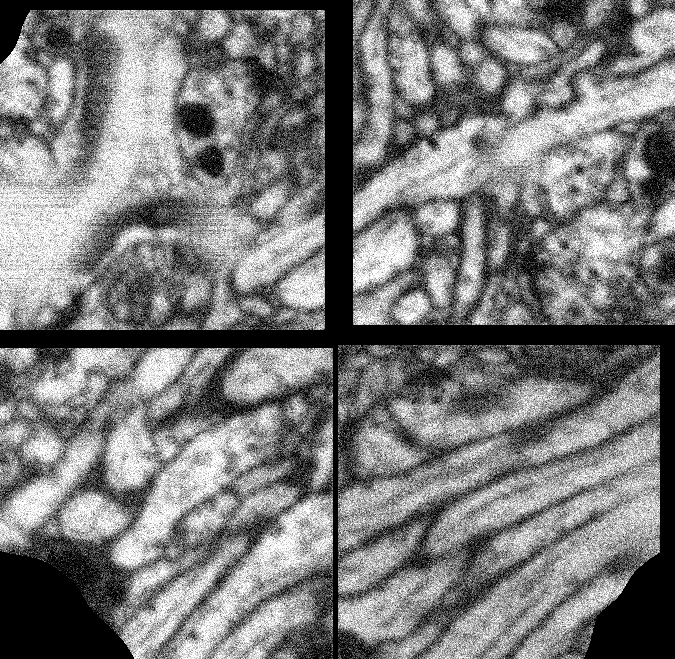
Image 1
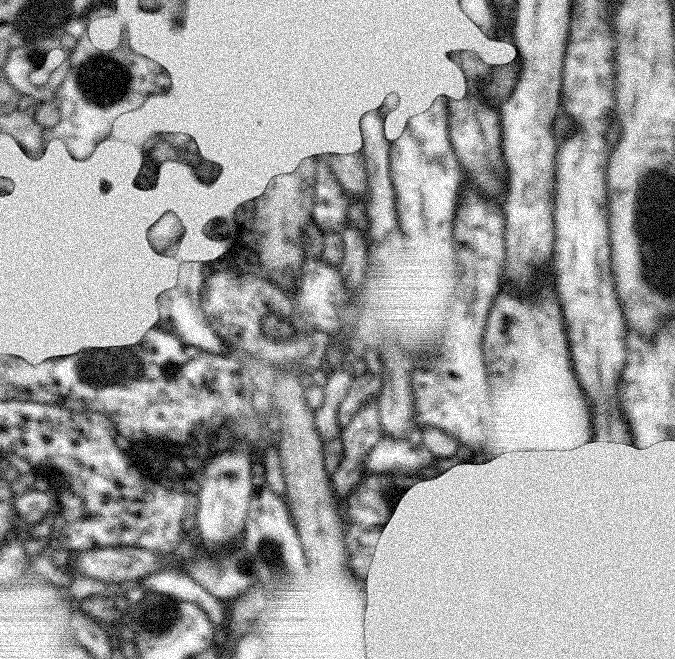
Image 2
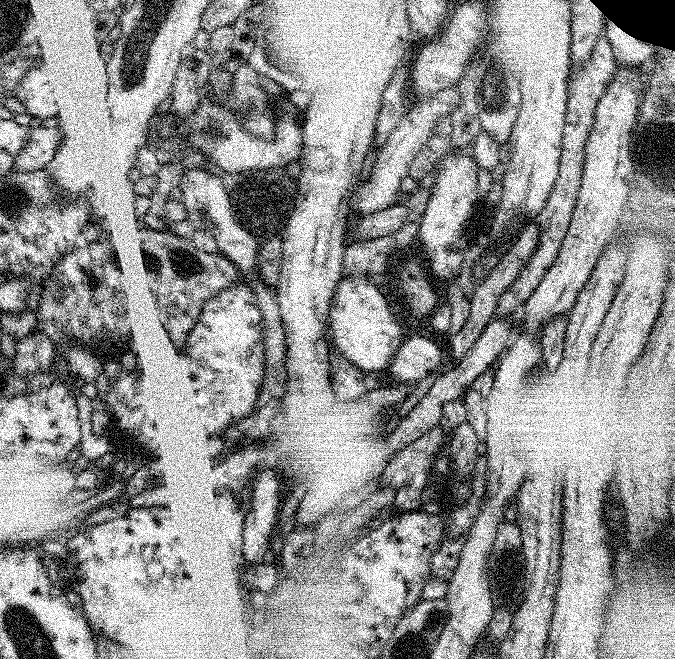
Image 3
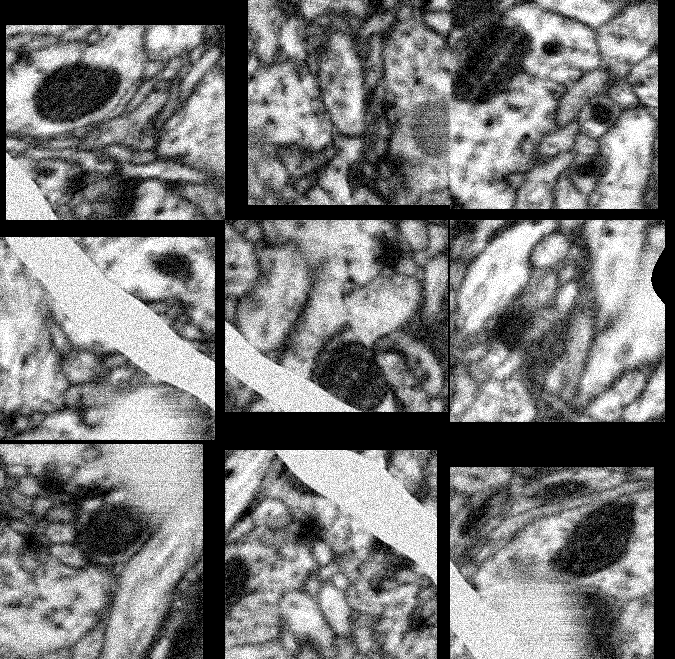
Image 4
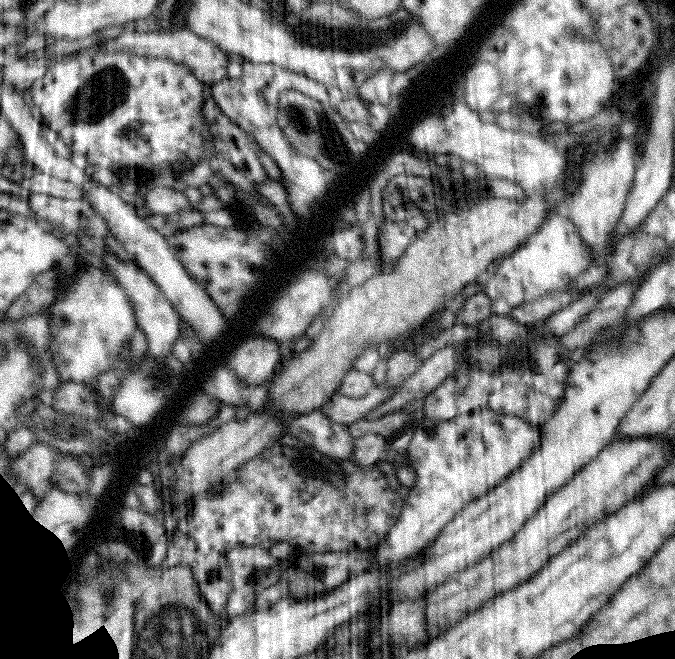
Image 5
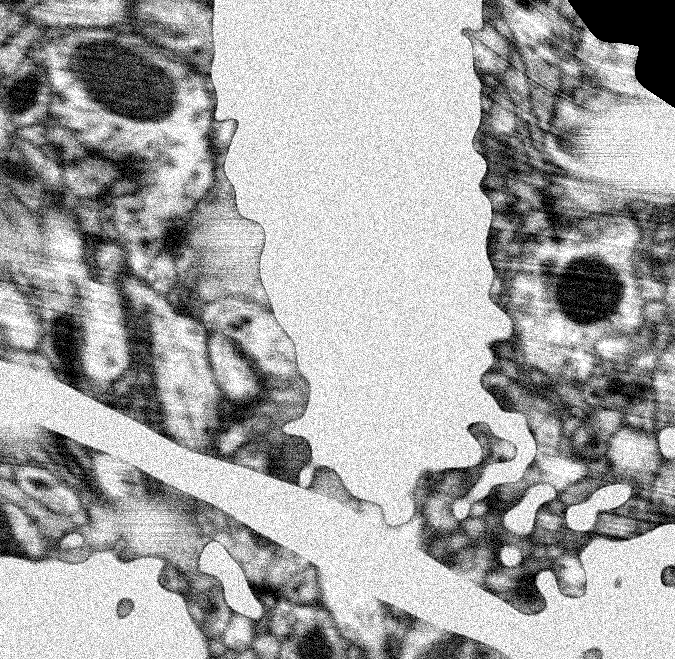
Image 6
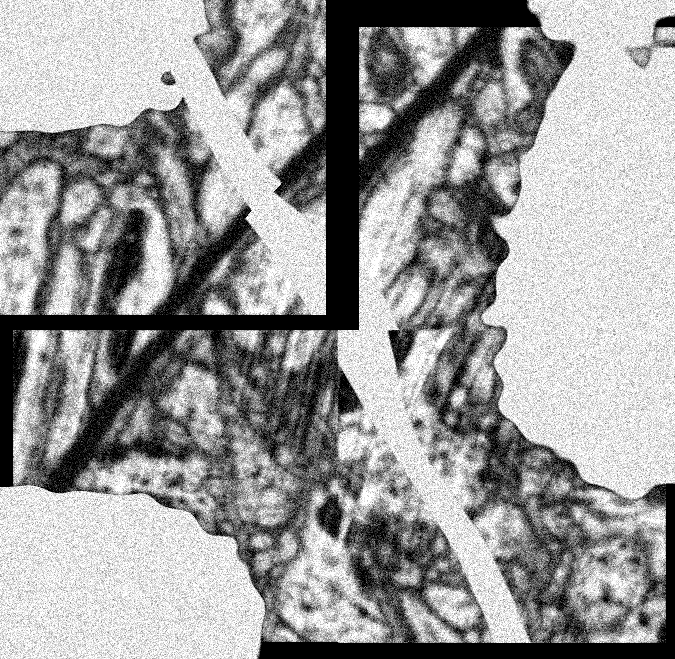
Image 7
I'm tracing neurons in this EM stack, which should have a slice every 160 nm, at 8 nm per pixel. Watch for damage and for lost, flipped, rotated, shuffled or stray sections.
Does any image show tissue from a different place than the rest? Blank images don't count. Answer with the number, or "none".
none

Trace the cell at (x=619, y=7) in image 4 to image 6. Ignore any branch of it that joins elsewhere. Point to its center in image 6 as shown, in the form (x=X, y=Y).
(x=68, y=6)

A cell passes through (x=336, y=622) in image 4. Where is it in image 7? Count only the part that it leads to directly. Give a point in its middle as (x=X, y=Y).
(x=373, y=116)

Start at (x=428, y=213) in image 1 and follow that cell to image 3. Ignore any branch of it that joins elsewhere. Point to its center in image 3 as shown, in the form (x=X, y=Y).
(x=347, y=378)

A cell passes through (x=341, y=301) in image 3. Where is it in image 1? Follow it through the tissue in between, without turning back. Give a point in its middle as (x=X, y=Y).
(x=382, y=252)

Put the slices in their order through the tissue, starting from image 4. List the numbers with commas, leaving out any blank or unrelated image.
4, 6, 7, 3, 1, 5, 2

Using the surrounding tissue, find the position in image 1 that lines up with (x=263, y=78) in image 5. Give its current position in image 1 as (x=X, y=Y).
(x=159, y=66)

